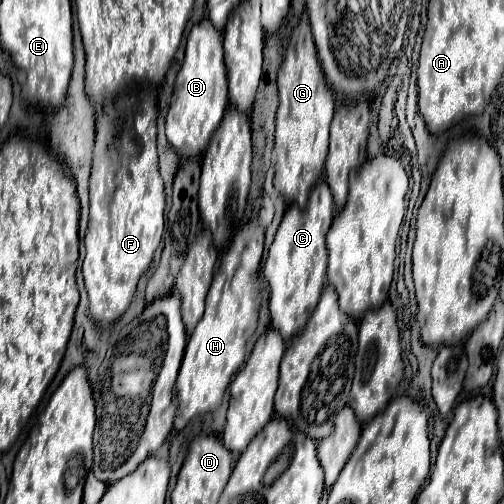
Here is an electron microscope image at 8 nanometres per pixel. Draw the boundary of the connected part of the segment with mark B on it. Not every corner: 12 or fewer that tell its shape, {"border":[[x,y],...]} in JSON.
{"border":[[204,17],[186,41],[166,139],[200,157],[228,103],[222,33]]}

